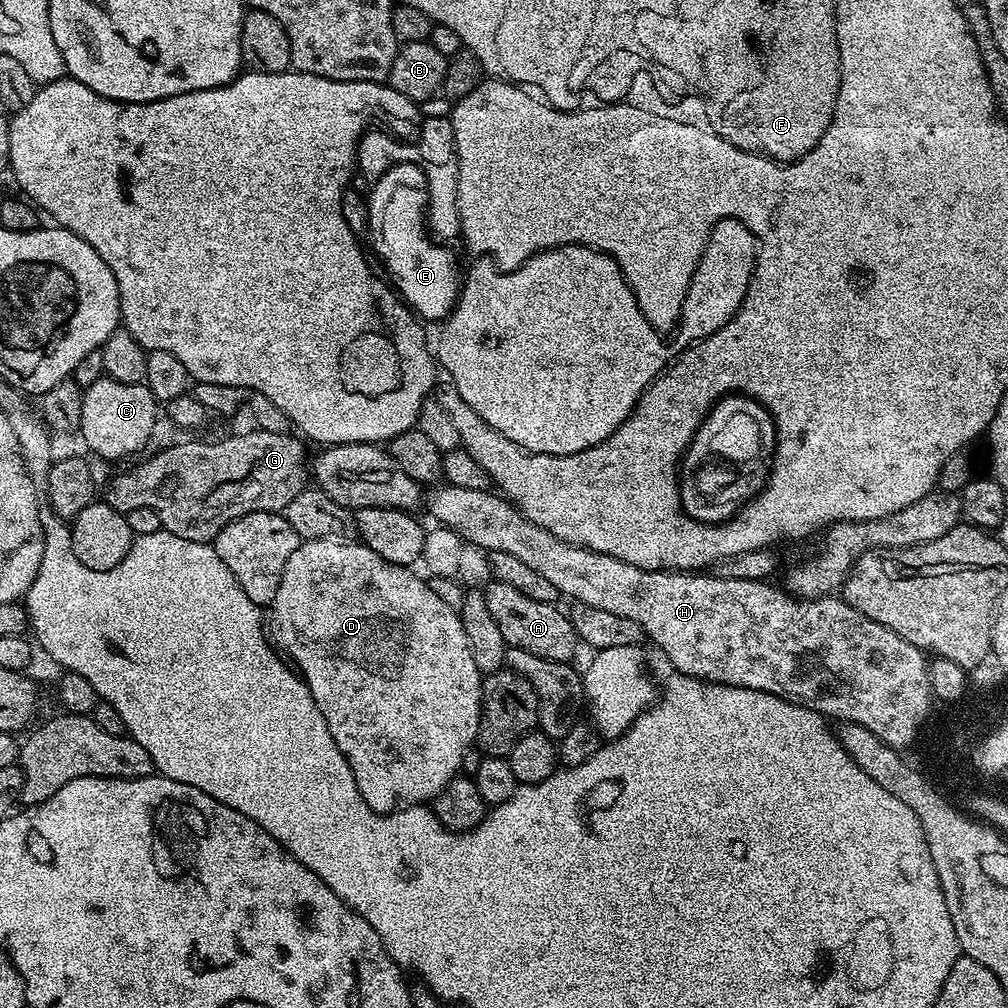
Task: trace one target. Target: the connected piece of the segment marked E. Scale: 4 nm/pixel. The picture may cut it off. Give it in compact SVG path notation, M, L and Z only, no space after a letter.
M415 162L390 166L390 170L386 170L386 174L382 174L371 185L372 193L370 191L367 193L368 226L366 236L372 239L373 250L380 255L381 262L388 267L389 274L387 273L387 275L404 303L416 313L421 321L443 322L452 315L452 310L460 298L462 279L460 280L460 264L456 261L455 254L448 249L451 247L447 243L437 242L433 239L426 227L427 187L428 173L423 167L419 168Z

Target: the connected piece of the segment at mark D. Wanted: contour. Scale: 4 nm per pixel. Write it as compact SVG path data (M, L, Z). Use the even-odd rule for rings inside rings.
M331 538L306 540L301 542L298 550L294 550L294 554L290 554L282 570L278 594L270 605L272 624L276 627L275 643L285 653L288 651L292 655L291 663L308 685L318 710L322 710L322 718L326 718L326 726L330 726L330 734L334 742L338 742L338 750L342 750L354 774L358 790L372 812L395 812L396 809L409 804L427 805L435 800L437 794L460 772L462 754L466 754L466 750L477 743L476 735L480 729L482 673L478 666L474 666L474 654L470 654L470 642L466 642L466 630L462 630L459 611L446 606L446 602L442 602L438 594L434 594L431 583L427 579L424 581L422 577L415 576L412 571L411 567L391 564L386 562L386 558L378 558L378 554L374 554L374 550L370 550L363 542Z

